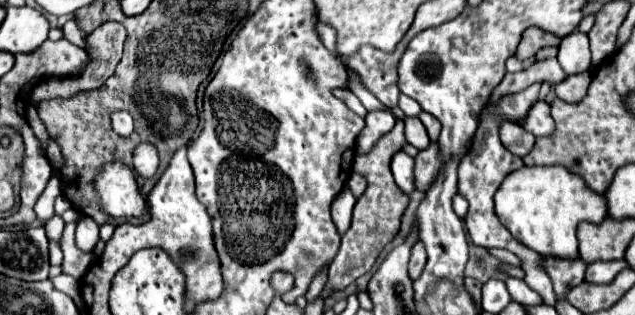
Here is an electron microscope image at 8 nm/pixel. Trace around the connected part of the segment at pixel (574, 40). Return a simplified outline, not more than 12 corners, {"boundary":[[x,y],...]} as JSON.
{"boundary":[[587,34],[563,38],[557,60],[569,76],[591,68]]}

